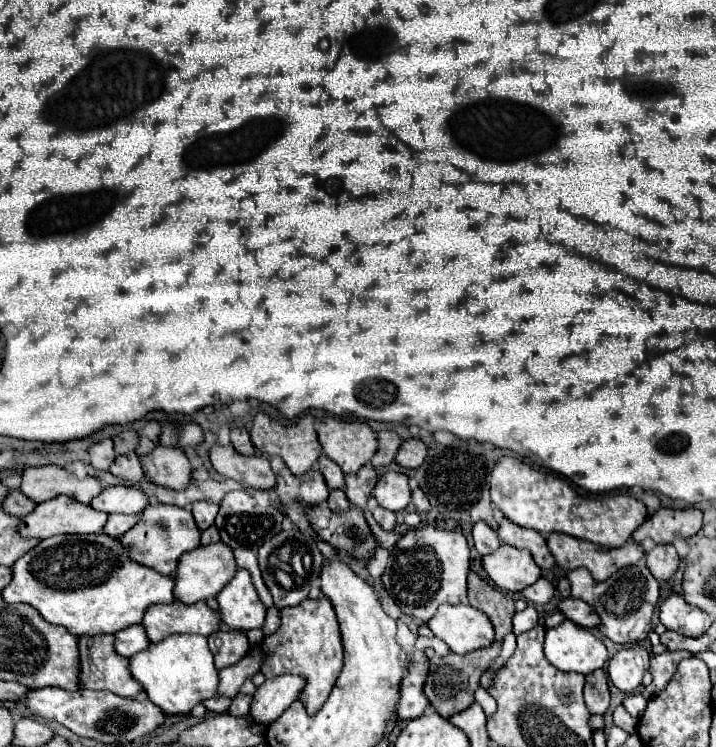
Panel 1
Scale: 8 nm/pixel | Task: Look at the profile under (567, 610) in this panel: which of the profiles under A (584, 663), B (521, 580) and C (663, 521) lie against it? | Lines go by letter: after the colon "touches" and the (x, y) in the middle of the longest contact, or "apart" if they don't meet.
A: touches (576, 624)
B: apart
C: apart

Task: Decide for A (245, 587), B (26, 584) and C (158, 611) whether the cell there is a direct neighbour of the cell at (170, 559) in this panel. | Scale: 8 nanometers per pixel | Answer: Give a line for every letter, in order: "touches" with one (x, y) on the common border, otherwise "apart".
A: apart
B: touches (140, 563)
C: apart

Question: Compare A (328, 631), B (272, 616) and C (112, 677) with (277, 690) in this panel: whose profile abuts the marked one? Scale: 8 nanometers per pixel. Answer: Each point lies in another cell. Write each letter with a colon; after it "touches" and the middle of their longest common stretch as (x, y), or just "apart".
A: touches (291, 674)
B: apart
C: apart

